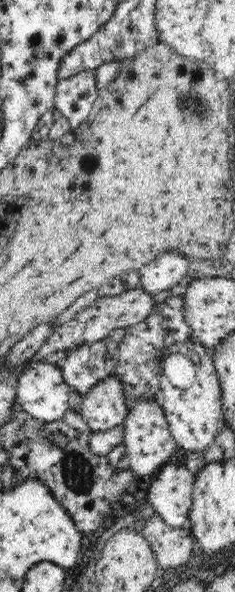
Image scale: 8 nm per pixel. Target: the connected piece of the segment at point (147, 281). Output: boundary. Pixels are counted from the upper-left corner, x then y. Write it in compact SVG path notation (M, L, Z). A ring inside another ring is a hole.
M176 250L160 254L156 260L138 270L140 286L153 295L168 291L178 285L185 277L189 261Z

